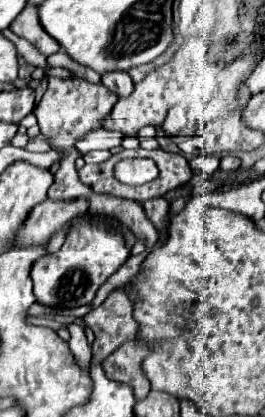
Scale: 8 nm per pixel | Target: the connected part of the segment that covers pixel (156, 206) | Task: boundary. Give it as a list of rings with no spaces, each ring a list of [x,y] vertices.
[[[153,198],[149,202],[143,202],[143,208],[153,226],[159,230],[157,248],[165,246],[165,242],[169,240],[169,202],[165,198]]]

